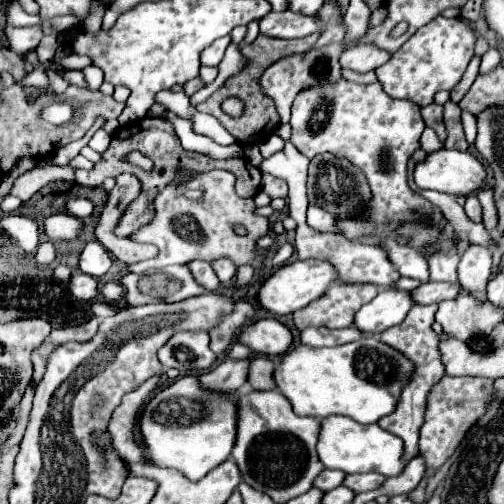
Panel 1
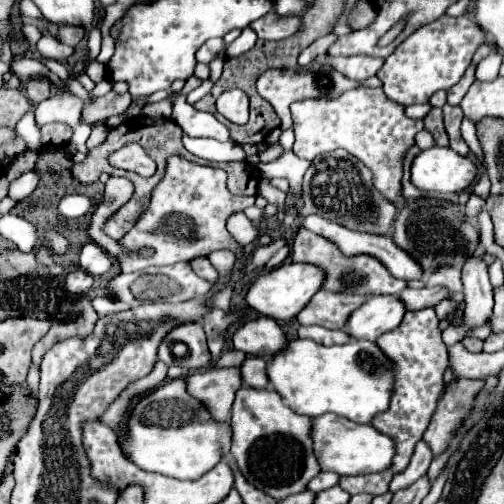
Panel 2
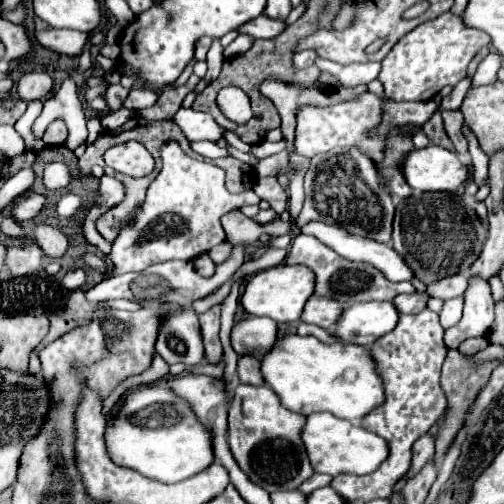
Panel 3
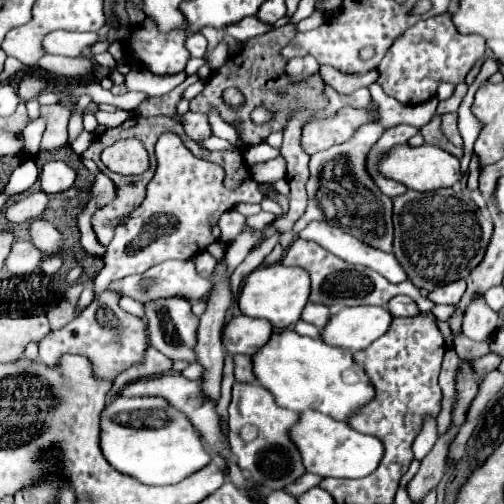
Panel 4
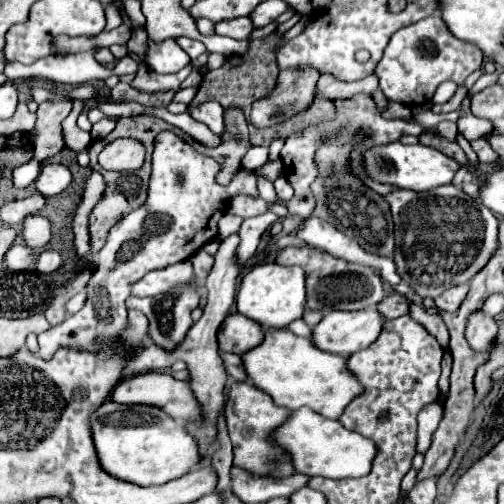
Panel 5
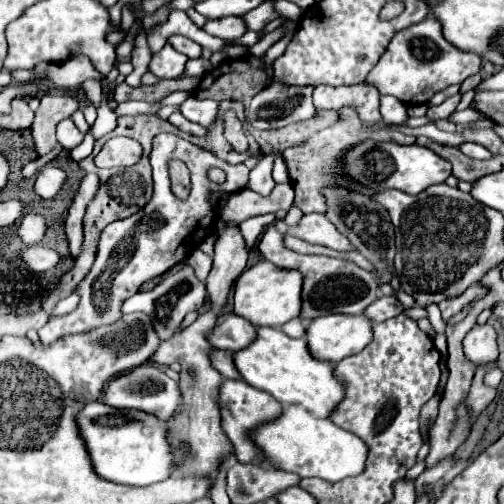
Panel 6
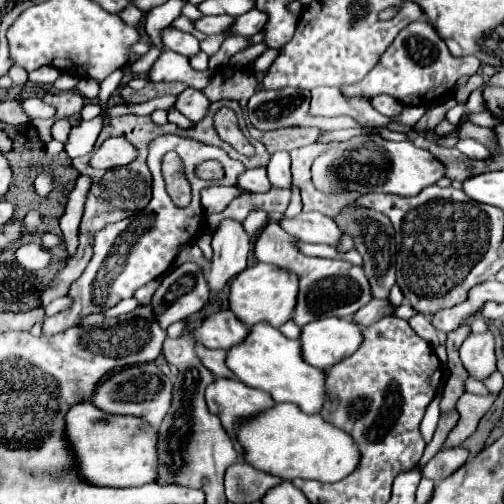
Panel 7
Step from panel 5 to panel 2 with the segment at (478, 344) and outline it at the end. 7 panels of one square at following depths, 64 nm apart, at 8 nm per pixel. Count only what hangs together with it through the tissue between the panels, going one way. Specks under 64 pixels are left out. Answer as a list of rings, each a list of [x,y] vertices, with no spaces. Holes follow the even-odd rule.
[[[472,256],[466,260],[462,270],[464,282],[464,318],[460,326],[450,326],[442,332],[442,340],[446,346],[454,346],[462,342],[470,330],[484,326],[492,316],[494,306],[494,288],[488,280],[488,266],[480,260],[480,256]]]

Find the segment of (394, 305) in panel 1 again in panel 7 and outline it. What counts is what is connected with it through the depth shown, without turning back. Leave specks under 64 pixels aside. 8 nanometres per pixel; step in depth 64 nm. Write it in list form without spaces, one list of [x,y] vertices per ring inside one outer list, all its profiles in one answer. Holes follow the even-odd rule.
[[[324,318],[302,328],[300,346],[306,364],[328,370],[352,356],[362,342],[362,328],[352,318]]]

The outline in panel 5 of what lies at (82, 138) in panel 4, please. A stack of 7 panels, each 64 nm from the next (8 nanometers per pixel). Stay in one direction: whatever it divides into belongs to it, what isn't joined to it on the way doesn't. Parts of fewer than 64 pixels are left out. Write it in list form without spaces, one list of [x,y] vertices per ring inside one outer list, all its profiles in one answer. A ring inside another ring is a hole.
[[[74,100],[74,108],[72,112],[68,114],[68,118],[62,122],[62,134],[64,134],[64,146],[68,146],[70,150],[78,152],[82,148],[86,148],[92,138],[90,138],[90,132],[82,132],[76,124],[76,118],[78,114],[82,112],[82,102],[80,100]]]

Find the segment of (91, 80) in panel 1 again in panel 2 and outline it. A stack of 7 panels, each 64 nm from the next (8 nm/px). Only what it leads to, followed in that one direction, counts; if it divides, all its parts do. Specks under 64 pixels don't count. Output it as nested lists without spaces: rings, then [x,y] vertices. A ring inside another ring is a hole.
[[[92,60],[92,62],[86,66],[84,72],[86,72],[94,82],[100,82],[100,80],[106,78],[106,66],[104,66],[102,62],[98,62],[98,60]]]

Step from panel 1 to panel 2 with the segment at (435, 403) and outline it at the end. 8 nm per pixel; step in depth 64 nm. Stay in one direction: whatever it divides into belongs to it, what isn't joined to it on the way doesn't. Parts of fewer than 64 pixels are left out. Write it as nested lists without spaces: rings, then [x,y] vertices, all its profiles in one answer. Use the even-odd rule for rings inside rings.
[[[460,378],[458,382],[444,388],[444,396],[438,402],[438,408],[432,416],[428,430],[424,432],[424,440],[432,448],[434,456],[448,446],[452,434],[460,426],[462,418],[470,412],[472,400],[482,386],[484,386],[484,380]]]

